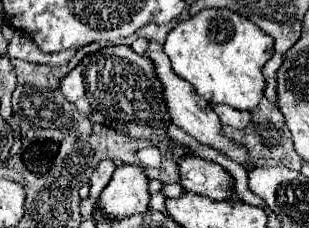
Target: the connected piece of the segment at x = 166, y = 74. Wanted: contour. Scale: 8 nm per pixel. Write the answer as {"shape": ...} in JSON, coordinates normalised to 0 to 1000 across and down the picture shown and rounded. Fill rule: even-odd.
{"shape":[[[485,175],[485,202],[479,202],[479,219],[466,228],[466,246],[492,263],[498,316],[511,316],[511,351],[524,351],[524,412],[531,412],[544,491],[550,491],[550,509],[557,509],[557,535],[563,535],[570,553],[583,553],[589,570],[602,570],[615,596],[628,596],[647,632],[673,632],[673,640],[712,658],[718,675],[731,675],[731,684],[751,693],[757,711],[783,719],[790,737],[816,728],[809,702],[803,702],[796,649],[777,649],[764,623],[744,623],[731,596],[712,588],[718,544],[712,544],[712,518],[699,509],[699,491],[686,482],[686,465],[680,465],[654,421],[641,421],[641,412],[628,404],[628,386],[621,386],[602,351],[589,351],[589,342],[550,298],[550,263],[544,263],[544,246],[531,237],[524,193],[505,184],[505,175]]]}

